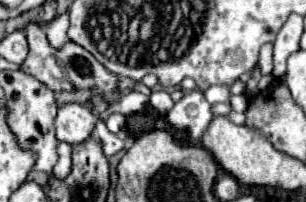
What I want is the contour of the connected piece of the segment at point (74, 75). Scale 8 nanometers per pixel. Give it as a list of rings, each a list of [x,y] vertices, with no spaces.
[[[29,24],[29,28],[25,28],[25,34],[29,40],[29,56],[21,64],[23,72],[35,76],[43,84],[47,84],[53,92],[63,92],[63,90],[71,90],[71,88],[99,88],[101,94],[109,100],[121,98],[117,92],[115,74],[111,74],[103,64],[99,64],[91,52],[87,52],[85,48],[81,48],[79,44],[73,44],[73,42],[67,42],[63,46],[63,50],[53,50],[47,42],[45,30],[39,24]]]

